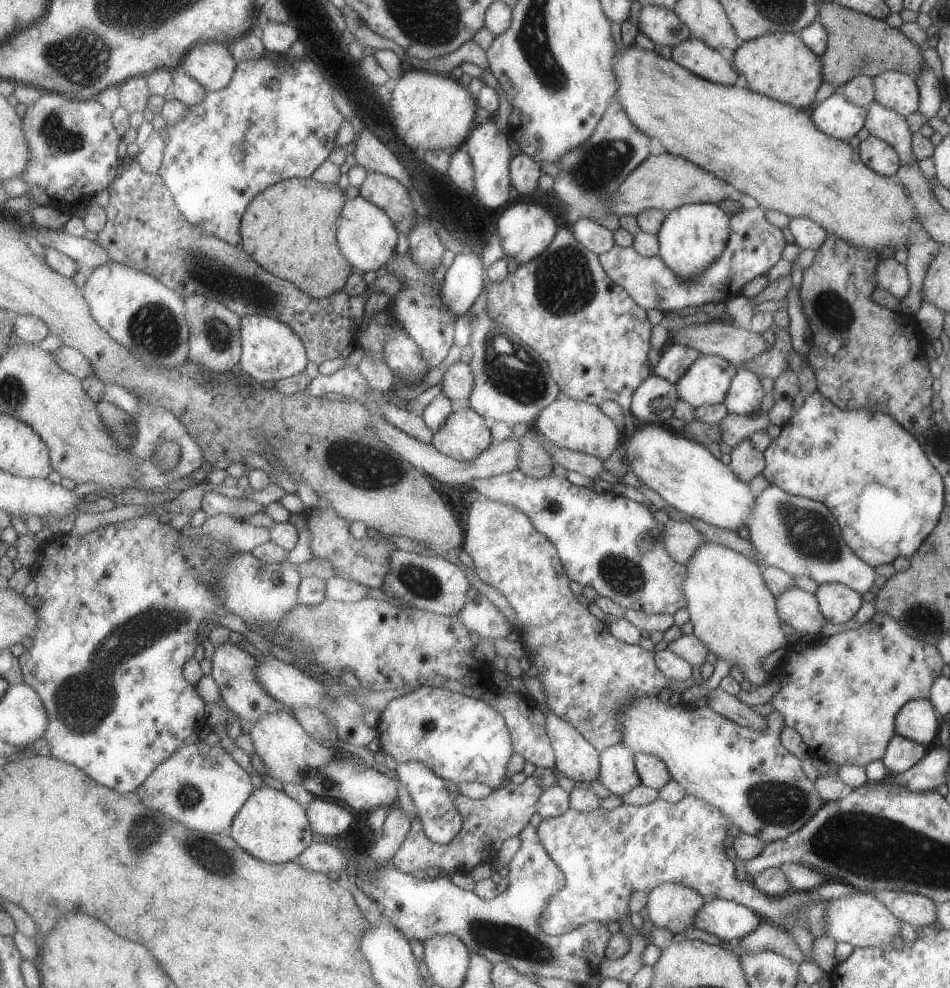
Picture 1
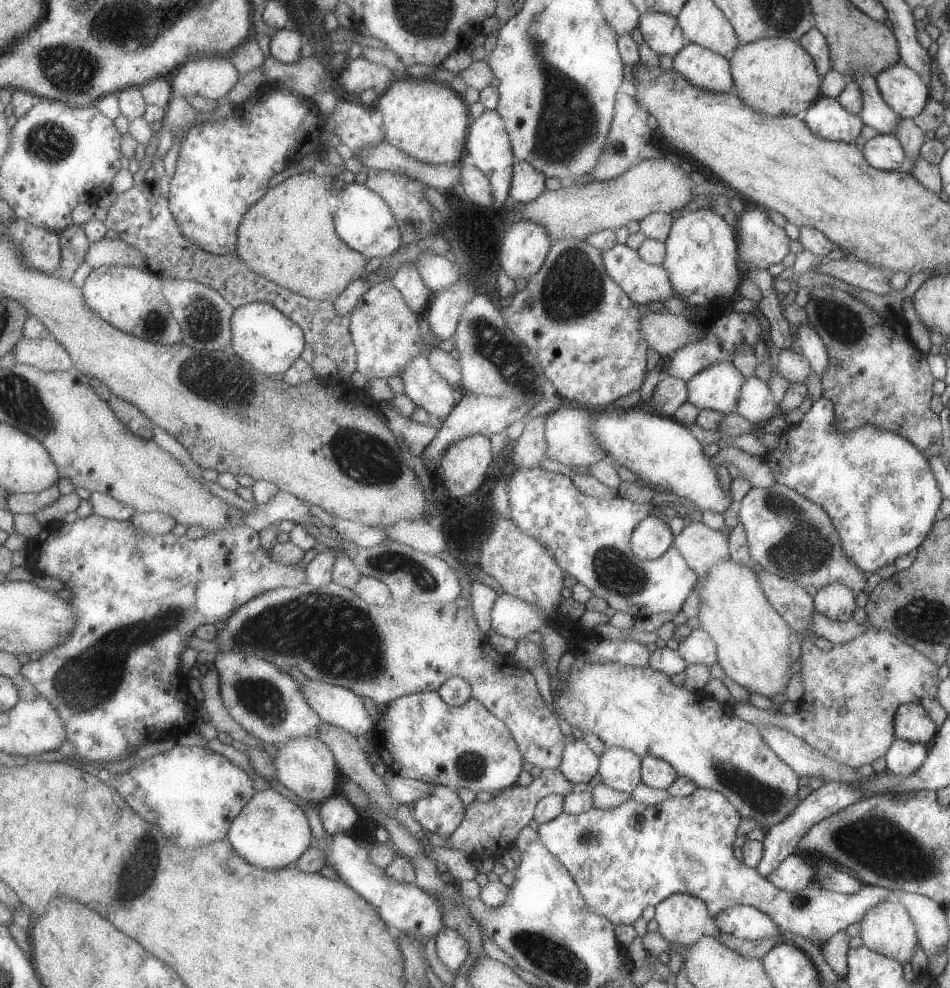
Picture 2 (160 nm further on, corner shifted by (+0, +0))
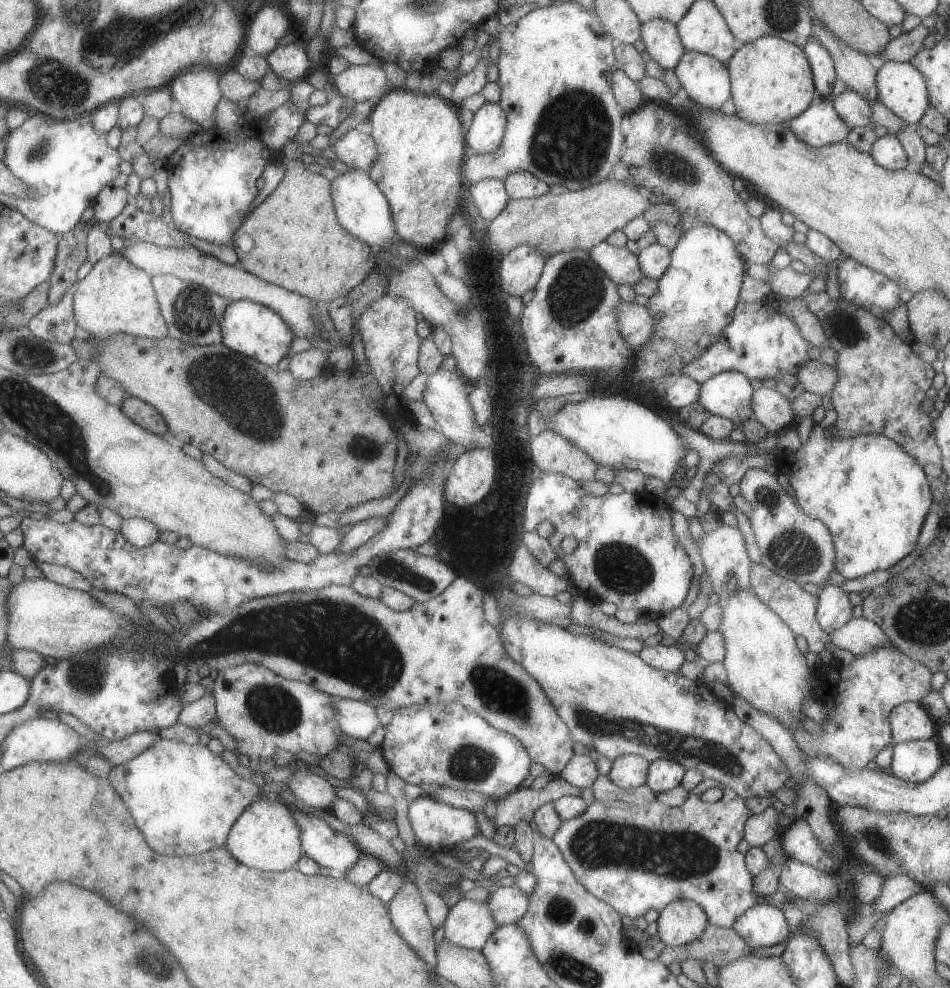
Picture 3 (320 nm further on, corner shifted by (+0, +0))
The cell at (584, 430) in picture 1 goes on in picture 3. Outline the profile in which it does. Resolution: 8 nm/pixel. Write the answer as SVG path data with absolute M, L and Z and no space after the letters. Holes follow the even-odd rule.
M552 431L527 437L535 467L543 473L567 476L575 481L593 481L598 465L580 449Z

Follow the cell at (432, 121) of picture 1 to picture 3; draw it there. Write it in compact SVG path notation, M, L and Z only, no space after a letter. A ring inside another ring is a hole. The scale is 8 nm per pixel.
M392 89L373 107L369 116L372 125L371 144L378 149L376 161L370 164L369 174L384 190L396 222L396 240L408 242L418 249L432 250L439 240L449 239L450 220L455 212L463 213L463 201L468 194L464 184L464 164L471 151L467 132L461 125L457 104L439 94L417 94L410 89Z

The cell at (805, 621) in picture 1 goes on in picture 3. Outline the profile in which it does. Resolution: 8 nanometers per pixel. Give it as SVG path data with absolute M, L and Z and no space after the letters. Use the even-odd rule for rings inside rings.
M862 617L852 618L829 636L837 648L848 650L855 657L861 657L877 647L892 646L889 637L879 626Z

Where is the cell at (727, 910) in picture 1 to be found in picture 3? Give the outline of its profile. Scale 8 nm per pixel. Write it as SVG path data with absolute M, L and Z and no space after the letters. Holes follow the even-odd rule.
M756 904L733 920L731 929L751 949L771 947L787 939L791 931L779 907Z

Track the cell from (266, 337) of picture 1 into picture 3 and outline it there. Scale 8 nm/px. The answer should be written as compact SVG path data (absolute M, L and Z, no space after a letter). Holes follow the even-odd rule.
M250 300L231 301L221 321L223 343L238 353L260 360L269 366L276 366L285 356L289 355L289 346L296 334L281 318L277 311Z

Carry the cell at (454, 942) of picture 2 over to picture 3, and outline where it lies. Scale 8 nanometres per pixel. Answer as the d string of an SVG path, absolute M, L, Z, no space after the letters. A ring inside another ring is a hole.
M464 899L449 910L444 926L445 938L452 944L477 951L497 928L486 901Z

